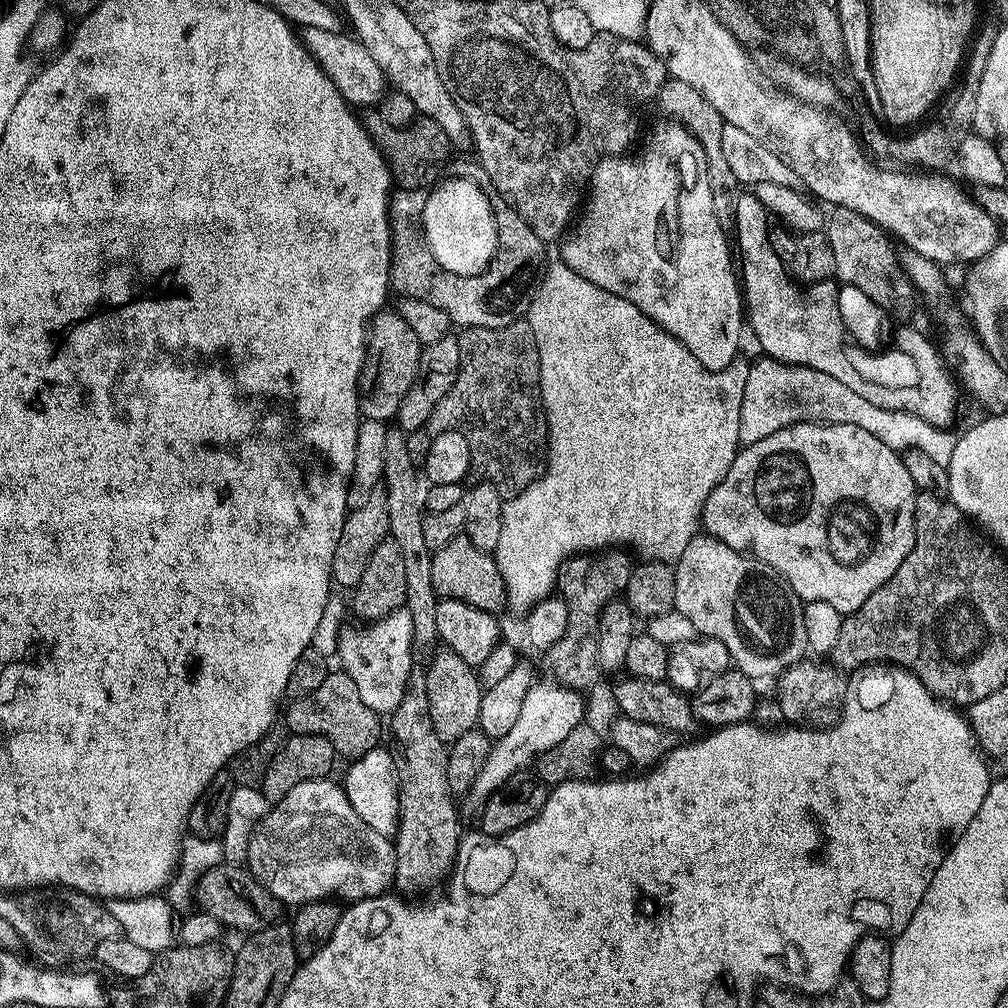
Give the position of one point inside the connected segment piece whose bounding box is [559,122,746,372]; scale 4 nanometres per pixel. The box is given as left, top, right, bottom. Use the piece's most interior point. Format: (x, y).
(649, 233)

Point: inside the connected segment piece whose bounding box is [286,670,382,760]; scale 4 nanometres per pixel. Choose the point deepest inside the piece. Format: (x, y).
(334, 710)

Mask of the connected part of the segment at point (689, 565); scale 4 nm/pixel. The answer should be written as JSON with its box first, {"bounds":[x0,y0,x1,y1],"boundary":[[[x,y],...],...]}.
{"bounds":[674,534,784,682],"boundary":[[[698,534],[690,538],[690,546],[682,550],[674,565],[675,611],[686,614],[686,618],[690,618],[690,626],[694,626],[701,637],[722,642],[730,654],[735,671],[756,682],[763,676],[779,677],[780,664],[784,664],[784,660],[760,660],[760,656],[752,656],[752,652],[740,644],[740,636],[732,632],[732,612],[724,612],[724,608],[712,608],[712,604],[728,604],[728,584],[736,584],[736,580],[740,580],[740,560],[732,560],[732,556],[708,556],[708,552],[728,552],[730,548],[716,536]]]}

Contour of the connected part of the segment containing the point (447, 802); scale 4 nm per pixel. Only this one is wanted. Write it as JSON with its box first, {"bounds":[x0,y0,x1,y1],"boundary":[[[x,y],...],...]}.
{"bounds":[391,675,462,897],"boundary":[[[423,675],[408,679],[402,700],[391,712],[392,740],[396,743],[396,777],[400,787],[400,824],[396,827],[396,878],[394,888],[405,897],[432,892],[451,877],[456,867],[462,831],[454,794],[446,778],[448,748],[434,732],[427,712],[426,682]]]}

